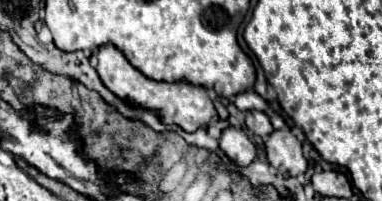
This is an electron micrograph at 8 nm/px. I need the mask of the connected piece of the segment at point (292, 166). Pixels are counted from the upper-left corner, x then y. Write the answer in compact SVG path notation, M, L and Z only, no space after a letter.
M287 127L269 135L265 141L265 151L267 161L277 169L281 177L297 177L307 169L307 161L301 153L301 143Z

